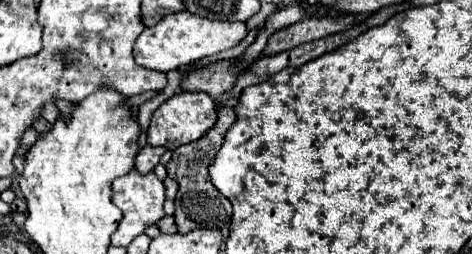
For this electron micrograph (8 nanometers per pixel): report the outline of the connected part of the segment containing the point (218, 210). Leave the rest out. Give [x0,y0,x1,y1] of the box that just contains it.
[168,107,236,233]

